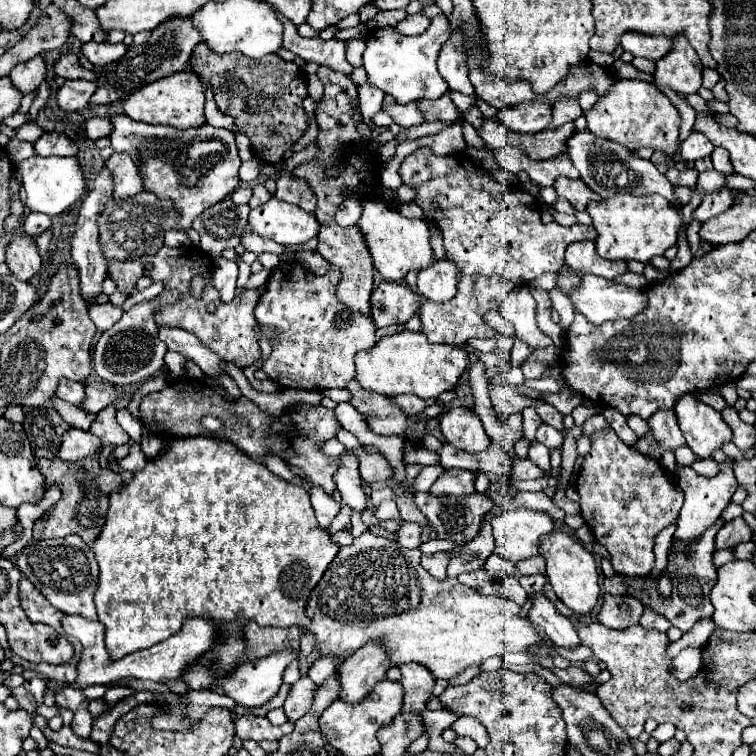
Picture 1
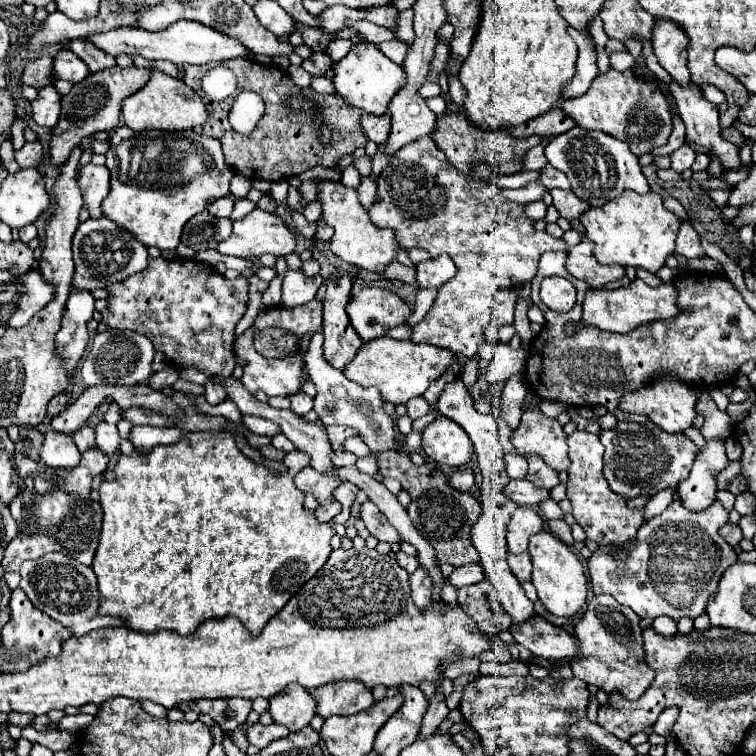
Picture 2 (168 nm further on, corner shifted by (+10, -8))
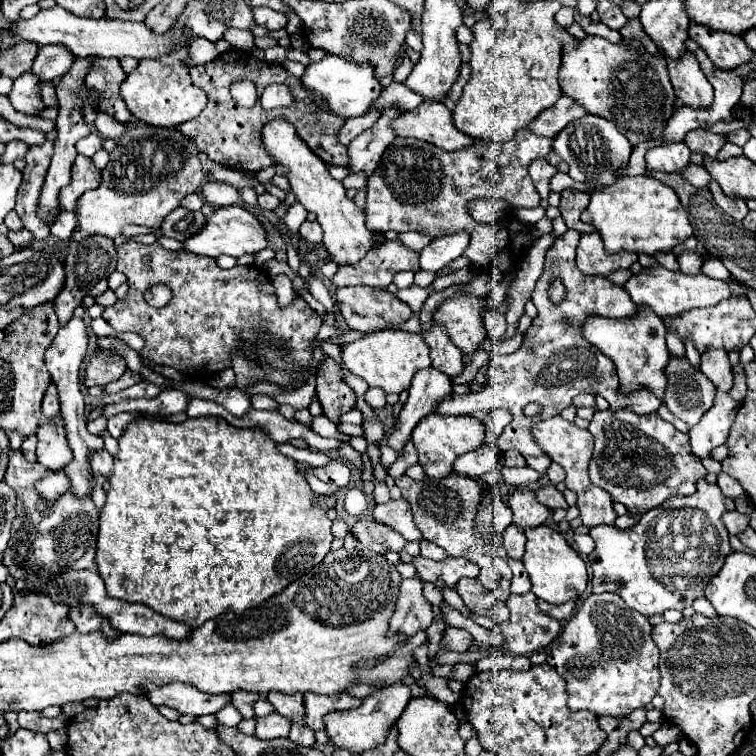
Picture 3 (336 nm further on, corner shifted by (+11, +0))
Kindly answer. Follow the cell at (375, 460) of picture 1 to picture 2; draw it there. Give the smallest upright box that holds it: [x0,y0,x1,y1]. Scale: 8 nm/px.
[360,500,400,544]

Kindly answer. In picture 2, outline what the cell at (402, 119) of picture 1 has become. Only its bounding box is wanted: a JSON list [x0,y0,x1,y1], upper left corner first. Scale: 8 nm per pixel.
[360,114,390,144]

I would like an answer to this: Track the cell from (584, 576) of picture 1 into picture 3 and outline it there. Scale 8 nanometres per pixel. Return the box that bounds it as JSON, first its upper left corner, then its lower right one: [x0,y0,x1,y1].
[523,526,587,604]

